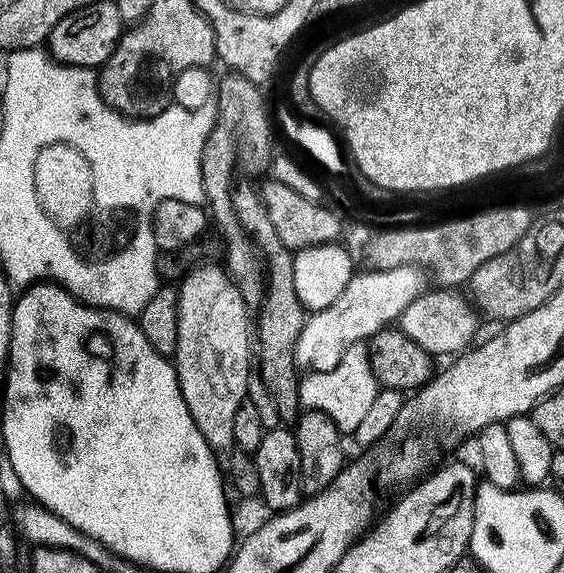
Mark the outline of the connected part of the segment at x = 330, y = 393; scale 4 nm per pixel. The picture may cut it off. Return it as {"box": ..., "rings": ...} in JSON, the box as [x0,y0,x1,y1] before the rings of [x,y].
{"box":[297,342,379,435],"rings":[[[357,342],[343,353],[339,363],[331,371],[311,371],[302,376],[297,394],[302,408],[319,410],[335,423],[345,435],[354,434],[368,412],[379,390],[377,380],[370,369],[368,346]]]}

